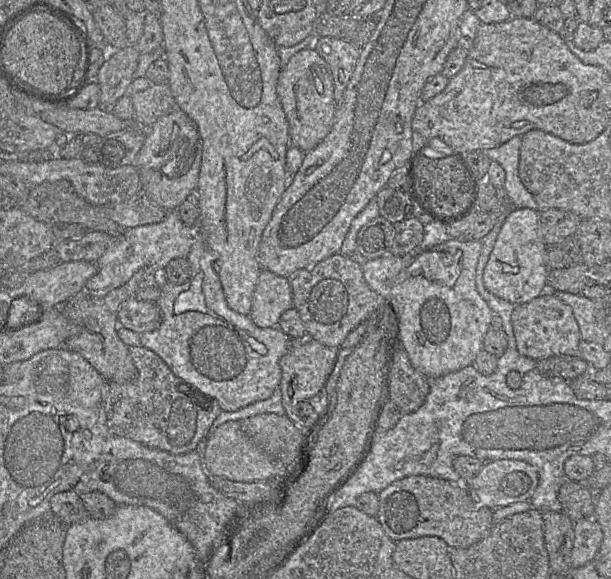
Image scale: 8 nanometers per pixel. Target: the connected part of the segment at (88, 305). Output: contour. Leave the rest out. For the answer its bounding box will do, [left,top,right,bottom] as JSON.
[61,269,149,383]

